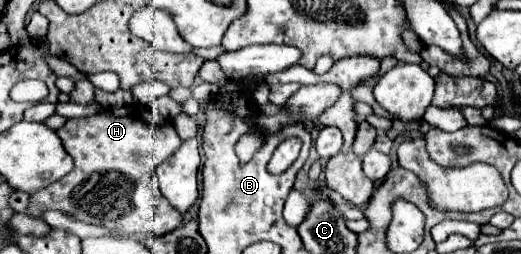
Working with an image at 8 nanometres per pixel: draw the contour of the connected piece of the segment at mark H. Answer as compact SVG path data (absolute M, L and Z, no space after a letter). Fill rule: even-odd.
M122 107L82 119L70 119L58 129L58 135L64 149L74 159L74 171L32 193L26 211L28 217L38 219L44 211L56 209L78 221L100 225L120 235L150 237L166 235L182 225L182 213L162 197L156 179L156 167L182 145L170 121L148 125L134 117L128 107ZM144 155L150 155L150 161L144 161Z

